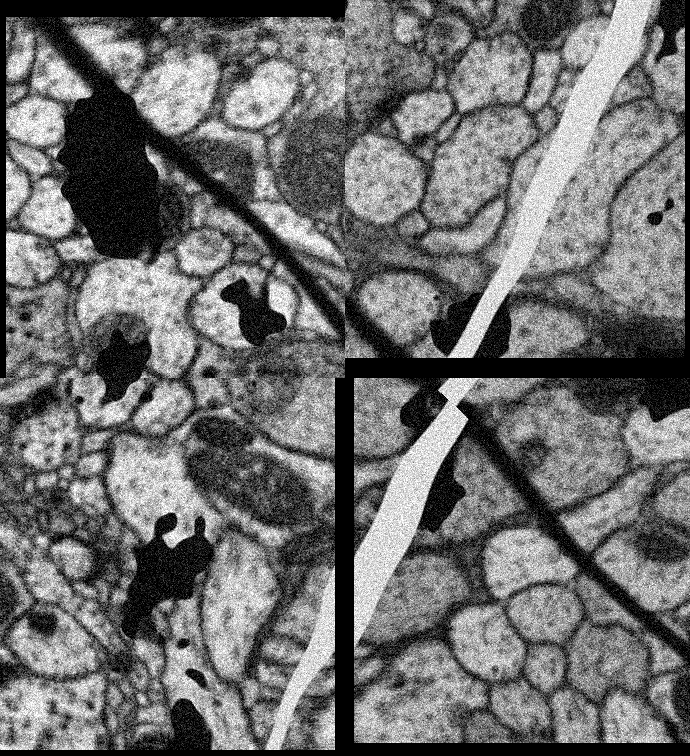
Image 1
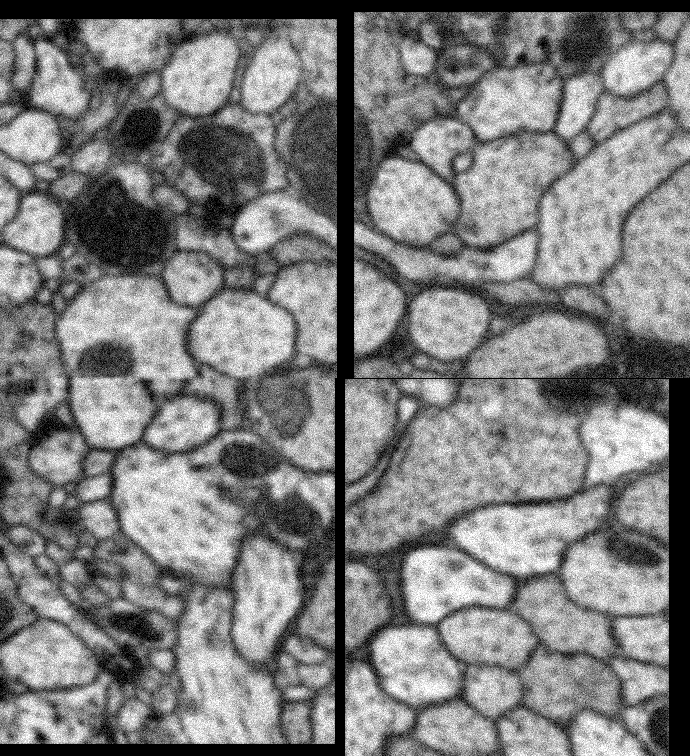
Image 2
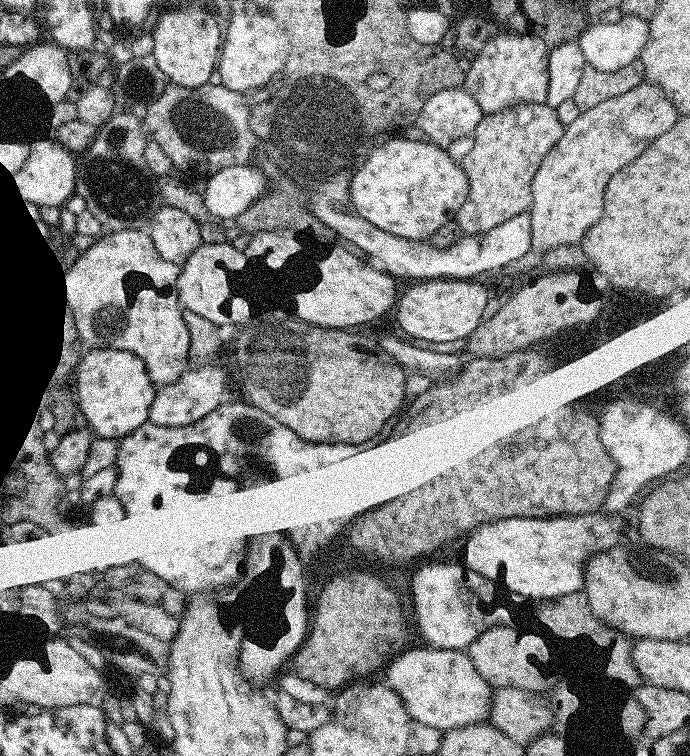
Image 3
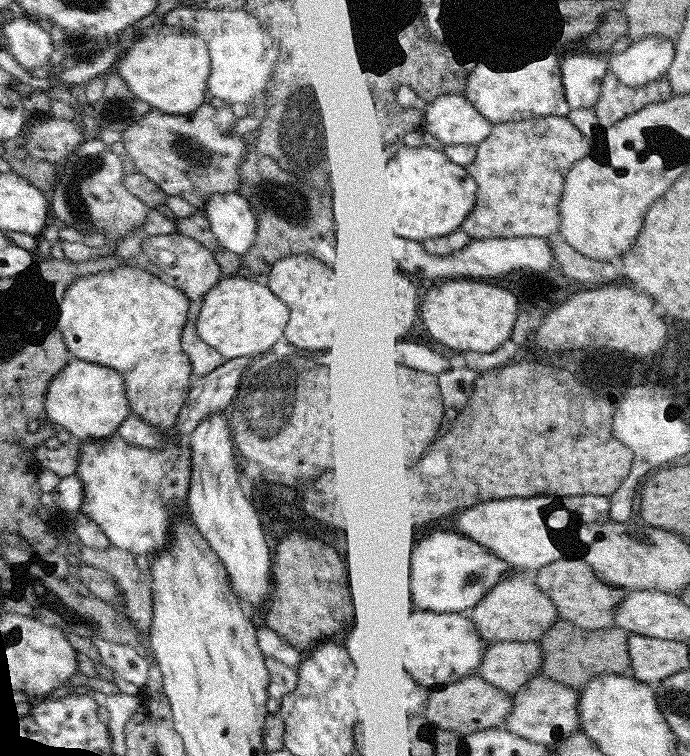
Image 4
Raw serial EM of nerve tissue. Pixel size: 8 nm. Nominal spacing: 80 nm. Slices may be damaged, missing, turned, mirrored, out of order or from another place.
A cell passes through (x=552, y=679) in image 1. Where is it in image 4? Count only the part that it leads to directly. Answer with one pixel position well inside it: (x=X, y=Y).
(x=513, y=664)

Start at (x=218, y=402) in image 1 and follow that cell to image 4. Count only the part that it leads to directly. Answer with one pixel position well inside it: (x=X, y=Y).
(x=206, y=360)

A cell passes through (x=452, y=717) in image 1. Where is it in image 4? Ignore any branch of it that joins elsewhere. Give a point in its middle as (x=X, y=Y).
(x=319, y=720)

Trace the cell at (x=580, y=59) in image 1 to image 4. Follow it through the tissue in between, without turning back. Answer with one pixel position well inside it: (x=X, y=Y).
(x=646, y=61)

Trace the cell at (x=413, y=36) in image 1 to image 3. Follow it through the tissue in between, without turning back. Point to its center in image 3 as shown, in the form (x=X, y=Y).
(x=429, y=27)

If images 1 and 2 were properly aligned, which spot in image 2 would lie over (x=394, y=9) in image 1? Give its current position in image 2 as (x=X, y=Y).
(x=403, y=44)

